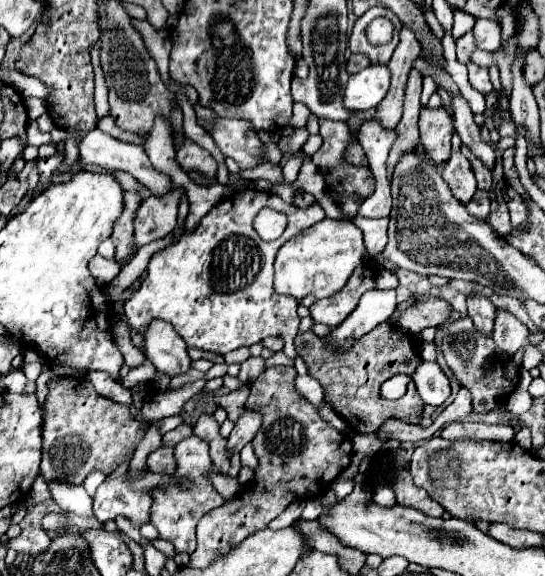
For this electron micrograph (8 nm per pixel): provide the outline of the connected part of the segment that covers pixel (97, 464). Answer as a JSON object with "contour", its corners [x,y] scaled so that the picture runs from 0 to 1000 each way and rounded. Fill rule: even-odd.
{"contour":[[[117,655],[88,665],[79,731],[73,807],[79,830],[84,839],[103,835],[128,842],[150,842],[169,818],[202,825],[217,807],[246,790],[275,741],[275,734],[242,727],[235,703],[183,689],[158,655]],[[139,762],[143,790],[128,790],[125,783]]]}

